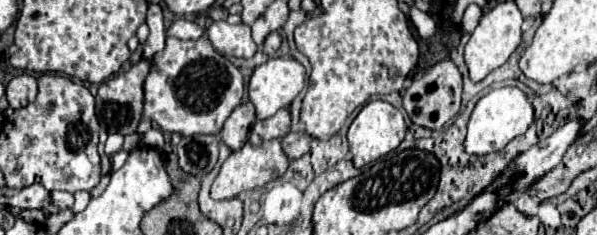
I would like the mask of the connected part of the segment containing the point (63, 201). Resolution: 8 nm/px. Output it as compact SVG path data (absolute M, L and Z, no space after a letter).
M51 192L51 202L57 208L71 208L73 206L73 194L69 194L69 192Z

